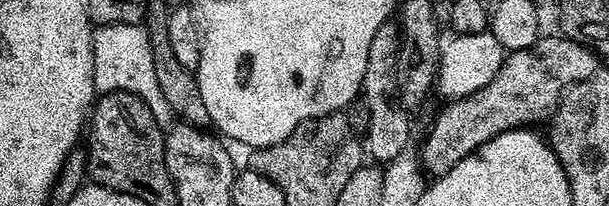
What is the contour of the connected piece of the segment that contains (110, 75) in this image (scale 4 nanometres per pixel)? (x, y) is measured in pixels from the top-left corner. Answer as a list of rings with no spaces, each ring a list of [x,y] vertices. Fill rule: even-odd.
[[[102,24],[93,29],[93,86],[98,93],[130,92],[151,110],[158,124],[170,123],[171,113],[159,81],[155,78],[155,62],[151,58],[151,42],[141,24]]]

